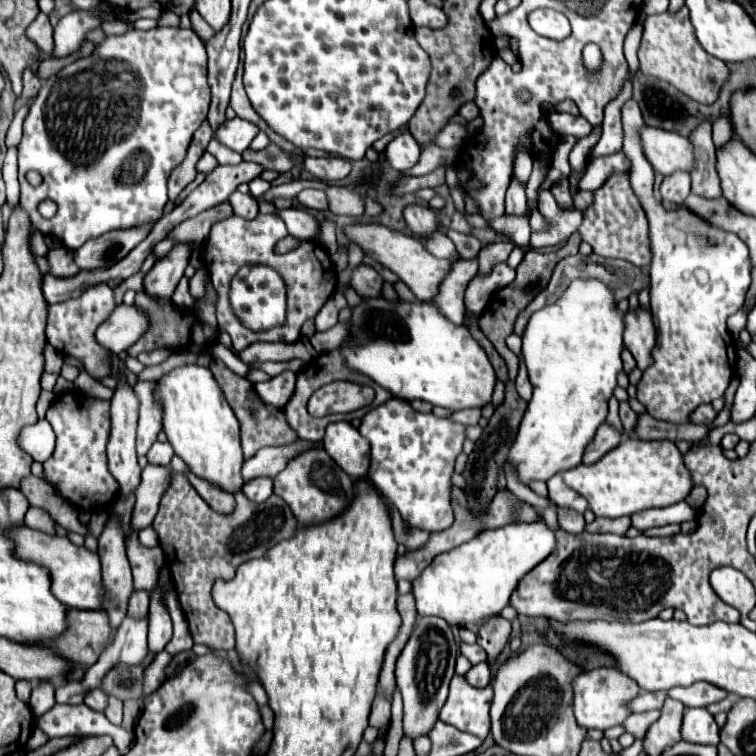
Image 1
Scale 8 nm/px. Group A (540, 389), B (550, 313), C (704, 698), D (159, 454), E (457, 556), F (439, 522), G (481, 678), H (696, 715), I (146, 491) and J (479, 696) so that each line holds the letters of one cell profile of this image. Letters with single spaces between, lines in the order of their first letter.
A B
C
D
E
F
G
H
I
J

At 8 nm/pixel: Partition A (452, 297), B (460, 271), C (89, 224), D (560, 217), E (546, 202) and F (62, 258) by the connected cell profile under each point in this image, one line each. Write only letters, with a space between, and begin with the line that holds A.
A B
C
D E
F

